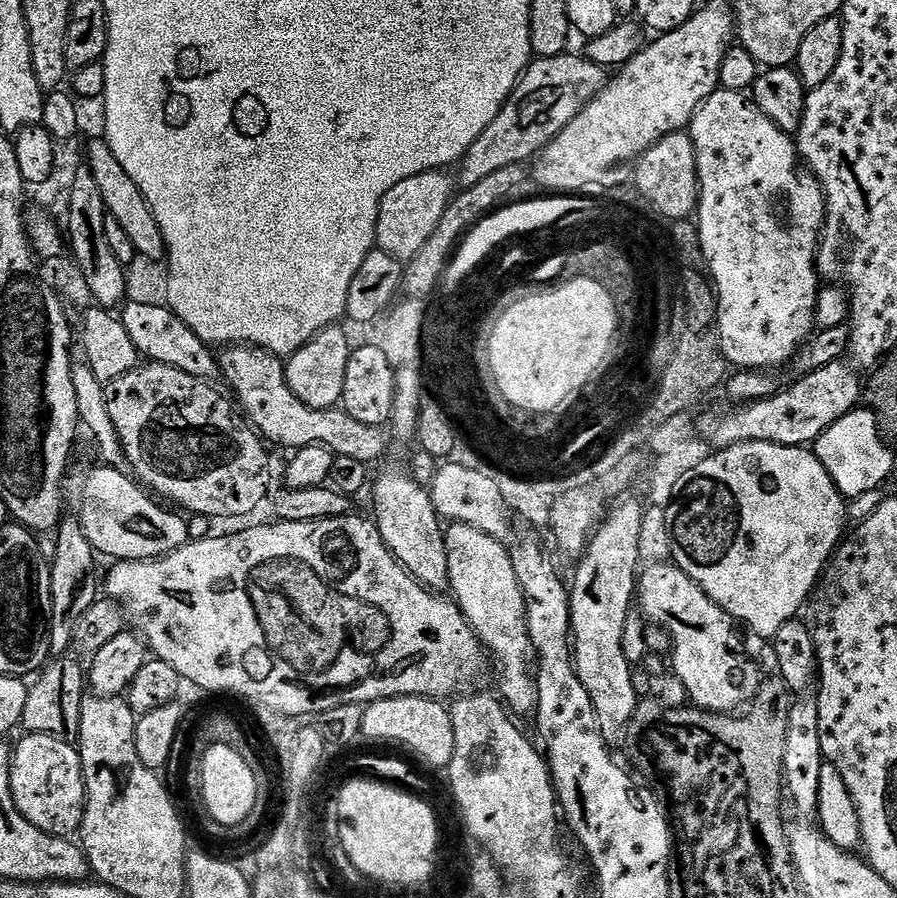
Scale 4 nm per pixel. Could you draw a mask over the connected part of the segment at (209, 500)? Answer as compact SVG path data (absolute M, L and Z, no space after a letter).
M144 362L129 369L116 380L109 381L104 388L104 396L110 420L114 424L114 430L117 431L131 471L145 489L153 488L157 492L155 493L157 497L165 496L166 499L173 500L177 504L175 505L177 509L185 508L180 510L188 514L210 516L245 514L266 497L264 490L264 471L268 468L268 456L264 453L266 444L241 419L233 401L212 387L216 386L177 368Z

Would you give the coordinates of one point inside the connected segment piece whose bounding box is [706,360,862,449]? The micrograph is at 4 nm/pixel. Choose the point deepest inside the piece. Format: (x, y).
(796, 416)

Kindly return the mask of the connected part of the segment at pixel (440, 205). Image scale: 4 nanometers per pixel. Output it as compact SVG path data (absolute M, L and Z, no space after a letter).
M433 170L414 174L414 178L398 182L398 186L385 194L376 218L377 249L401 262L411 261L416 256L444 217L445 210L453 203L452 180L446 173L444 170Z

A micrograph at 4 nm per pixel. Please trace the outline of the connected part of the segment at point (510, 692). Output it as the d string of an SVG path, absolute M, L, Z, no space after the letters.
M449 523L444 533L446 548L446 566L448 567L448 588L454 597L454 603L460 607L460 613L474 630L485 649L492 651L494 659L500 663L500 692L503 703L509 713L517 717L531 717L536 710L536 681L530 668L524 665L524 659L530 656L528 631L526 630L526 608L522 586L518 586L518 578L508 557L507 547L490 534L482 530L474 530L474 526Z

